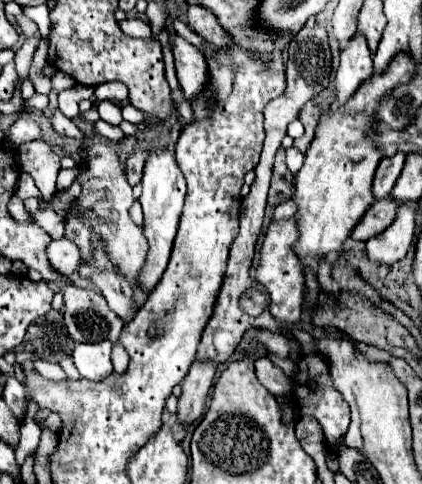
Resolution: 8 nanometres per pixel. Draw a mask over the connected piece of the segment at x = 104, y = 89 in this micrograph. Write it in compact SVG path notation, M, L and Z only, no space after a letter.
M106 82L94 88L94 96L98 100L120 100L126 102L128 100L128 88L122 82Z

